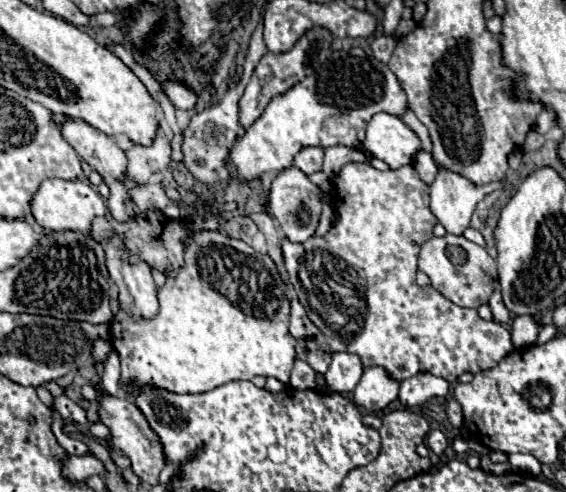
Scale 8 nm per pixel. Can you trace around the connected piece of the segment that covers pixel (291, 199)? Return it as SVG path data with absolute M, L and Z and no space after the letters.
M288 167L288 171L280 171L272 185L270 185L270 201L268 201L270 213L280 221L284 235L292 241L292 243L304 243L306 239L310 239L318 227L318 219L320 219L320 189L308 179L308 175L304 175L300 169L296 167Z

